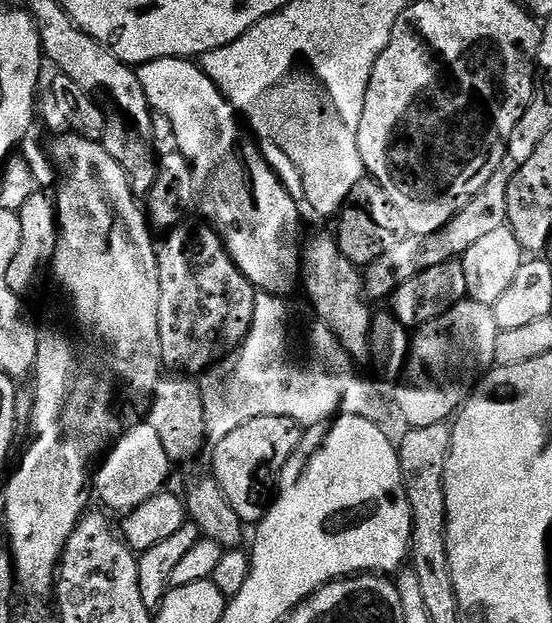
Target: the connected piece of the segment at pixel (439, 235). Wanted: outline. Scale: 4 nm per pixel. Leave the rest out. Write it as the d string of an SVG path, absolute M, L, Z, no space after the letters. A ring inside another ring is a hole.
M510 163L502 165L500 172L494 174L485 187L471 199L469 205L463 207L443 229L434 231L433 234L410 237L405 243L370 264L363 275L366 296L372 300L385 298L388 300L406 281L431 267L462 258L475 242L489 236L494 230L506 226L508 187L510 177L515 174L515 168L516 166Z

